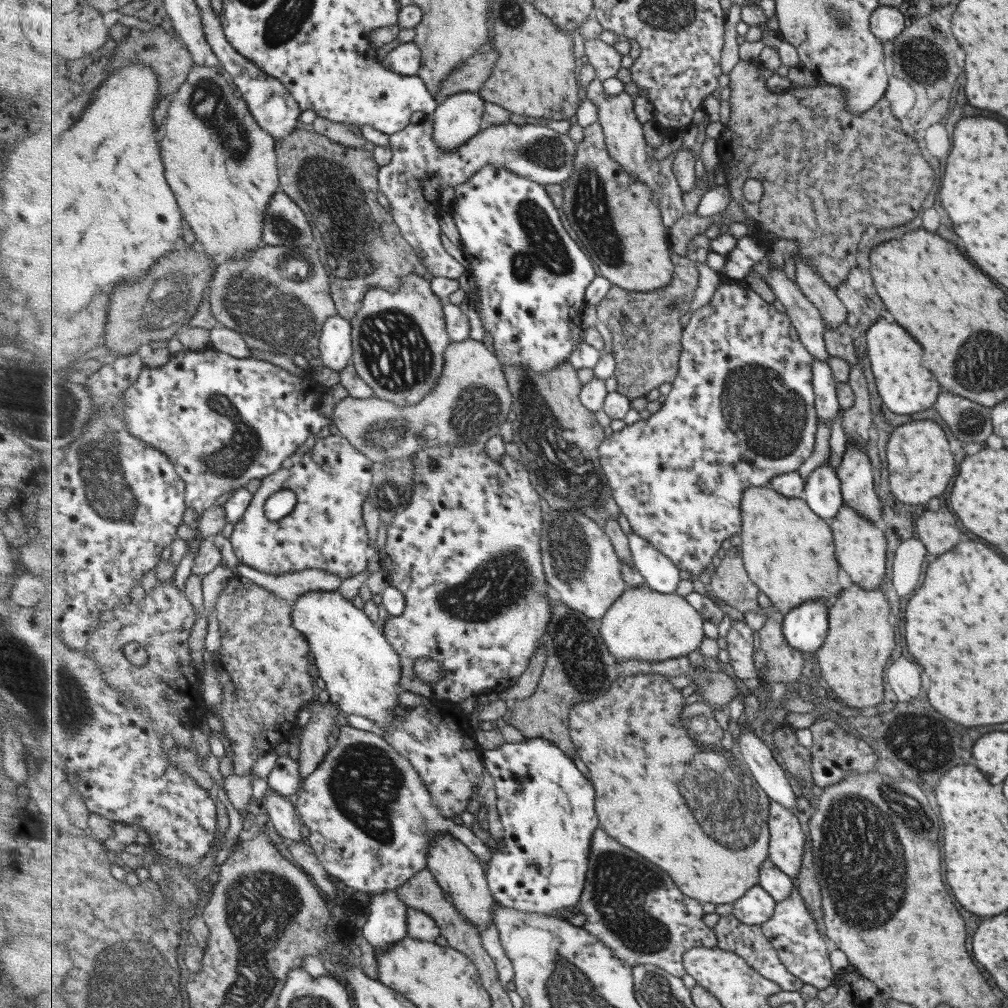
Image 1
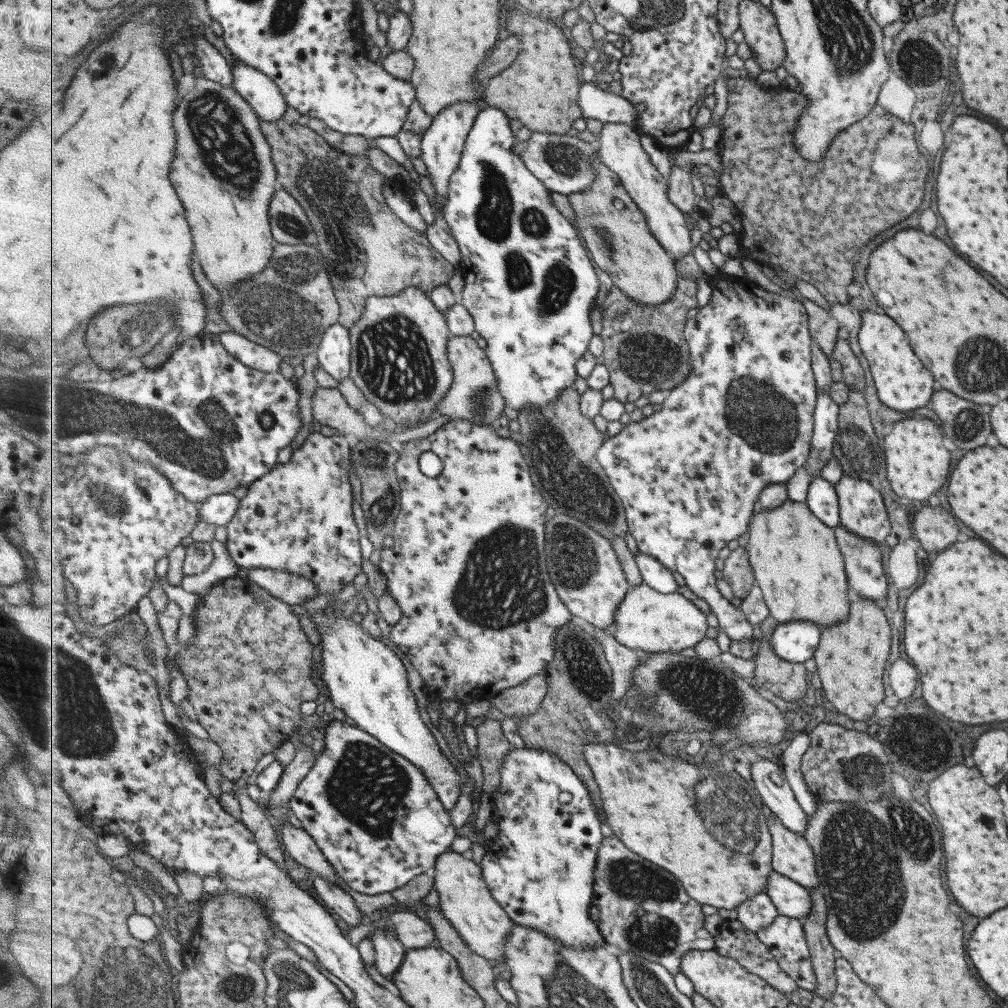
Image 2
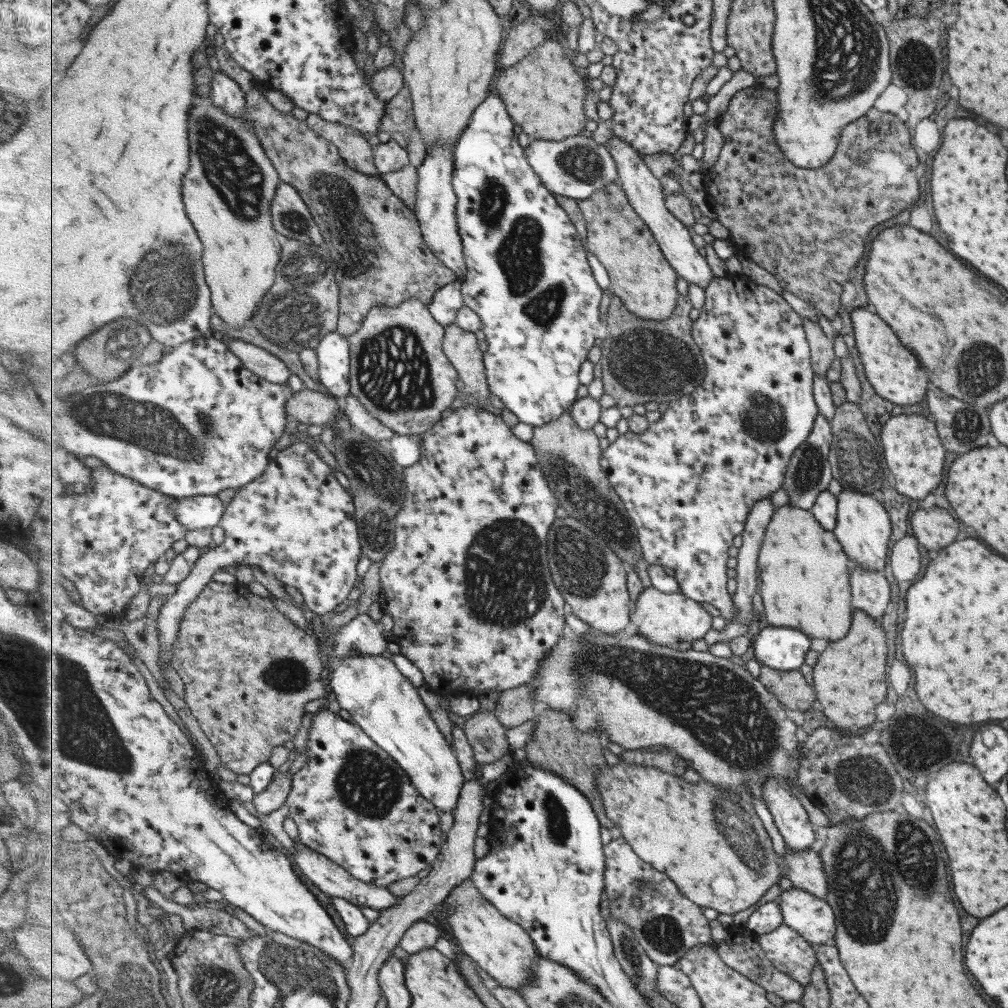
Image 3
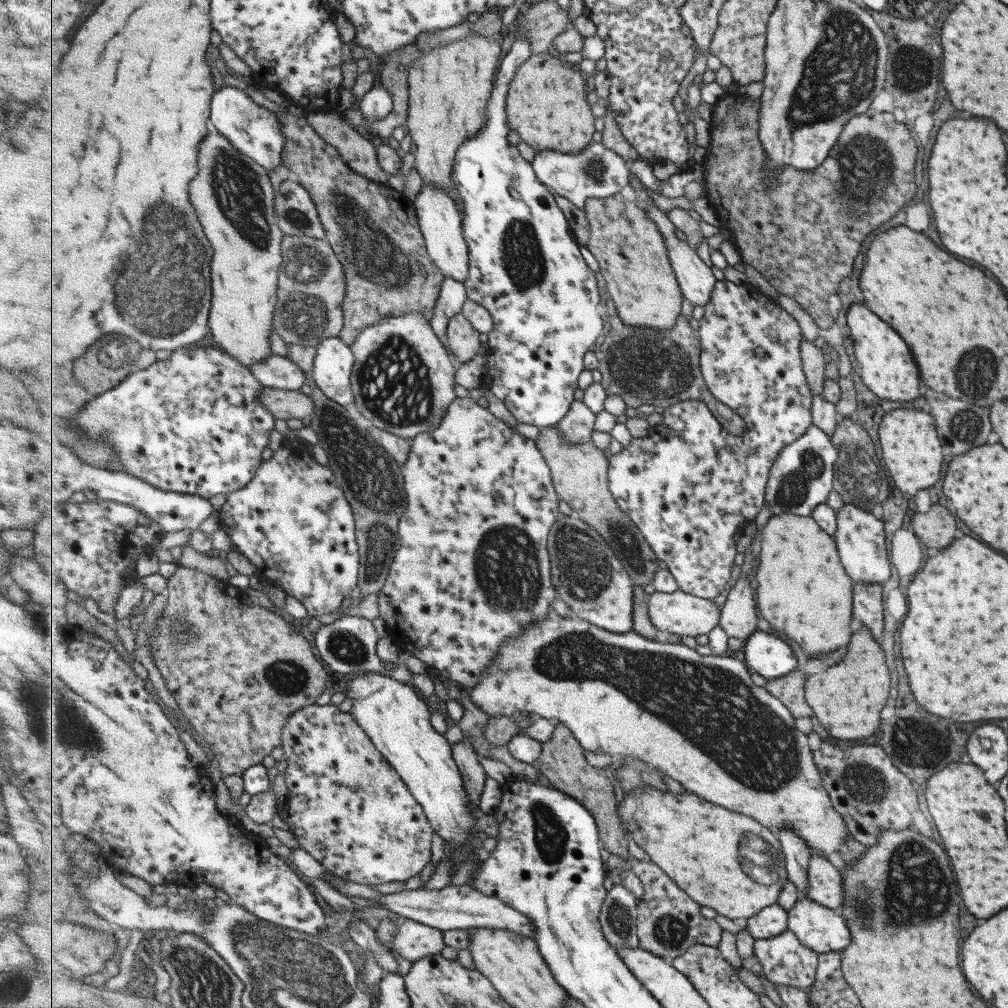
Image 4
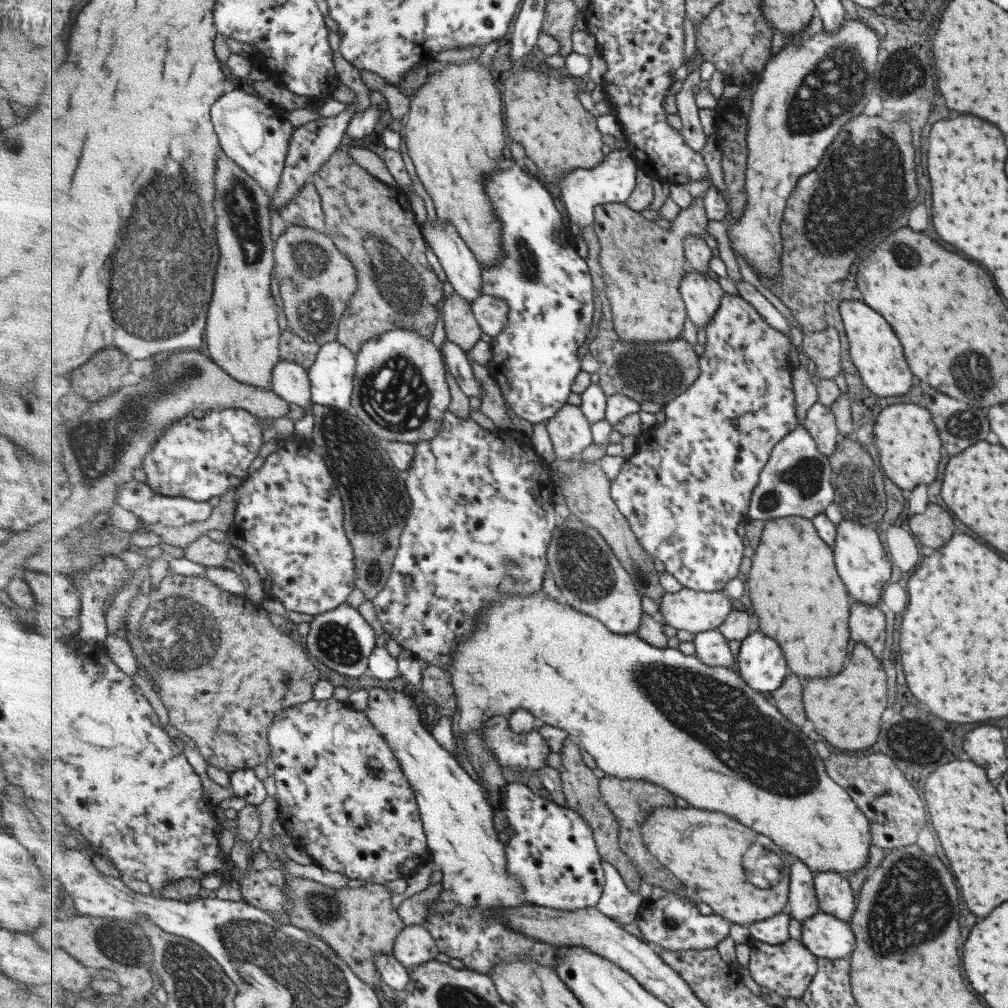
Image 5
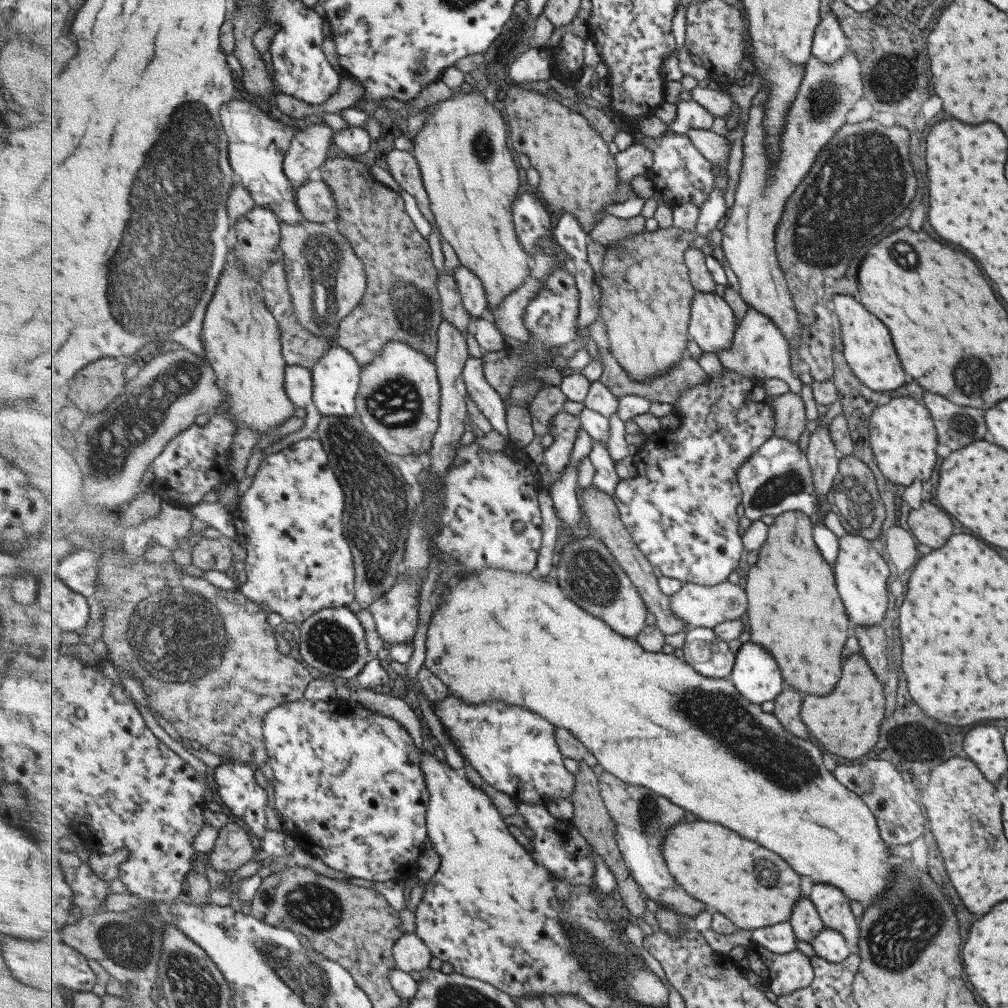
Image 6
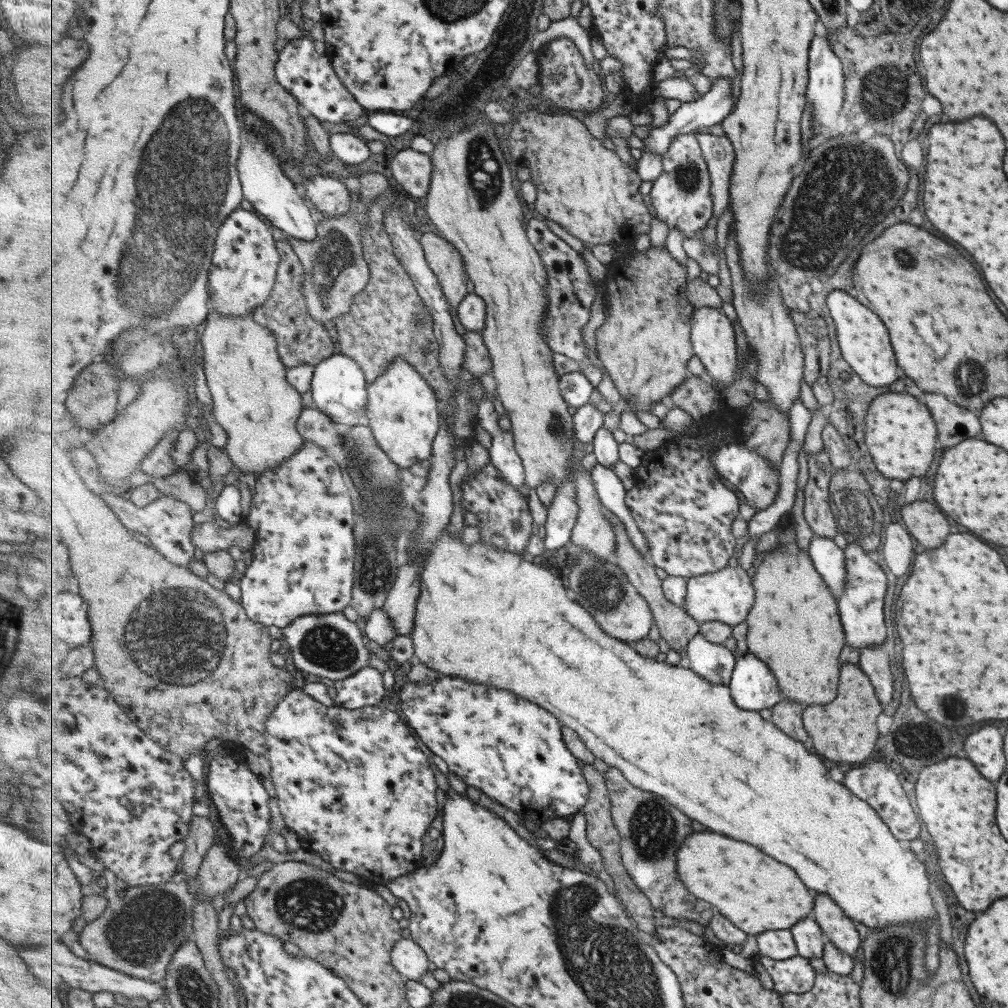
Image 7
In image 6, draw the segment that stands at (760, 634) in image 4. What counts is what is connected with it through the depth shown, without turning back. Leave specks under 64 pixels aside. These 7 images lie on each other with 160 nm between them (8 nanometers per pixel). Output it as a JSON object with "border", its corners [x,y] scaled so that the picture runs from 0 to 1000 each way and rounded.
{"border":[[[743,635],[730,650],[725,675],[746,697],[768,695],[780,681],[780,675],[761,643]]]}

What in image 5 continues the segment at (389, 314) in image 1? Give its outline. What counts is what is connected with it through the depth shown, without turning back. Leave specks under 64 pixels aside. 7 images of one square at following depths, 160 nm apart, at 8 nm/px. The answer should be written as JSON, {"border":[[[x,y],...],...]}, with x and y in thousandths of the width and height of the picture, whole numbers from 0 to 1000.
{"border":[[[405,325],[381,329],[366,336],[353,351],[353,356],[349,406],[354,415],[360,417],[369,429],[372,429],[374,435],[381,439],[402,438],[413,442],[416,438],[430,437],[438,430],[441,411],[447,403],[447,387],[443,381],[443,361],[438,346],[434,345],[426,334]]]}

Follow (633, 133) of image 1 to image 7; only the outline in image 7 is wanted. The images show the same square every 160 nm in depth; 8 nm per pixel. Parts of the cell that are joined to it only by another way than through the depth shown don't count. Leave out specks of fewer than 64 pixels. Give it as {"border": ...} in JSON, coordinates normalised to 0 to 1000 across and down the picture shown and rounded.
{"border":[[[697,305],[689,308],[687,313],[687,340],[688,351],[693,353],[700,363],[701,374],[707,375],[707,382],[711,386],[711,380],[716,381],[718,387],[731,377],[732,353],[731,353],[731,333],[727,327],[727,319],[721,316],[715,307],[707,305]]]}

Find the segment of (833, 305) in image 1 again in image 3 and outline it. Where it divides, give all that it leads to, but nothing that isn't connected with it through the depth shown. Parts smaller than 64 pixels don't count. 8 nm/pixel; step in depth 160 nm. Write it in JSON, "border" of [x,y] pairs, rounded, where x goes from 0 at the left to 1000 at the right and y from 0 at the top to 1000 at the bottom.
{"border":[[[799,317],[798,322],[804,343],[806,366],[809,372],[818,373],[823,359],[828,355],[825,337],[816,332],[810,319]]]}

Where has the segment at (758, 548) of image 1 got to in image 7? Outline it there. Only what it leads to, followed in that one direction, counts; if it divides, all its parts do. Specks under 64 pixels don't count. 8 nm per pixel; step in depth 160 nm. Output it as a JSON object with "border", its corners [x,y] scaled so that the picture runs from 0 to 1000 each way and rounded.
{"border":[[[785,508],[778,511],[770,522],[772,544],[759,552],[747,571],[751,597],[740,615],[740,637],[742,646],[759,653],[773,671],[771,675],[781,692],[799,698],[820,698],[828,692],[832,677],[830,653],[836,643],[836,627],[822,581],[809,564],[804,550],[791,540],[786,512]]]}

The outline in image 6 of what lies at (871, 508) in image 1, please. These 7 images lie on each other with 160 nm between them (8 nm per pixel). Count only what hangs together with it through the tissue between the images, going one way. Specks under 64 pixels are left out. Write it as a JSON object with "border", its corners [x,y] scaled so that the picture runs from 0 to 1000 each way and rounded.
{"border":[[[839,528],[831,534],[829,555],[825,560],[830,585],[847,620],[871,620],[881,597],[878,577],[882,564],[862,537],[850,529]]]}

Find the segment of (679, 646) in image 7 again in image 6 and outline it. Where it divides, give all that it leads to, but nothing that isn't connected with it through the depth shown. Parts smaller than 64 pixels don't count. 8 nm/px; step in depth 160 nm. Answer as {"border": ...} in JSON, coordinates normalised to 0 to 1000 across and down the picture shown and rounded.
{"border":[[[586,481],[584,484],[577,486],[575,499],[578,501],[578,509],[582,513],[585,523],[590,526],[592,531],[605,544],[612,558],[615,559],[631,579],[636,591],[638,591],[639,596],[642,598],[643,605],[650,611],[653,622],[660,629],[674,629],[674,627],[678,627],[683,618],[667,606],[667,594],[656,585],[655,574],[648,567],[648,560],[638,550],[630,534],[628,534],[620,518],[618,518],[610,494],[594,486],[590,481]]]}

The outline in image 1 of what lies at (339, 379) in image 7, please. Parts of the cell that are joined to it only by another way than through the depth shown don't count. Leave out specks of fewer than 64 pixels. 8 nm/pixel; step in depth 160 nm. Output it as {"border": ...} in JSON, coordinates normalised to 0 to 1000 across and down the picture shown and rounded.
{"border":[[[334,311],[325,315],[317,333],[317,354],[321,363],[338,369],[351,352],[349,318]]]}

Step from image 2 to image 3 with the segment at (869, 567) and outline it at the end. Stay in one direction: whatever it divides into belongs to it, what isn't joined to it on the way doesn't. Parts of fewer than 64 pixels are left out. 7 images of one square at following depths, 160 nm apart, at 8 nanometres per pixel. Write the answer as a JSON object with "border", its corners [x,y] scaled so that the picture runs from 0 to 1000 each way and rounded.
{"border":[[[846,561],[844,578],[846,601],[854,604],[866,615],[874,613],[884,591],[876,567]]]}

